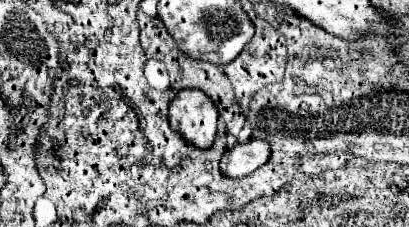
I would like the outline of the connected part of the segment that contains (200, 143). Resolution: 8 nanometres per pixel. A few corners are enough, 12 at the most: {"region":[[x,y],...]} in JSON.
{"region":[[200,90],[170,102],[170,126],[198,148],[216,138],[218,110]]}

